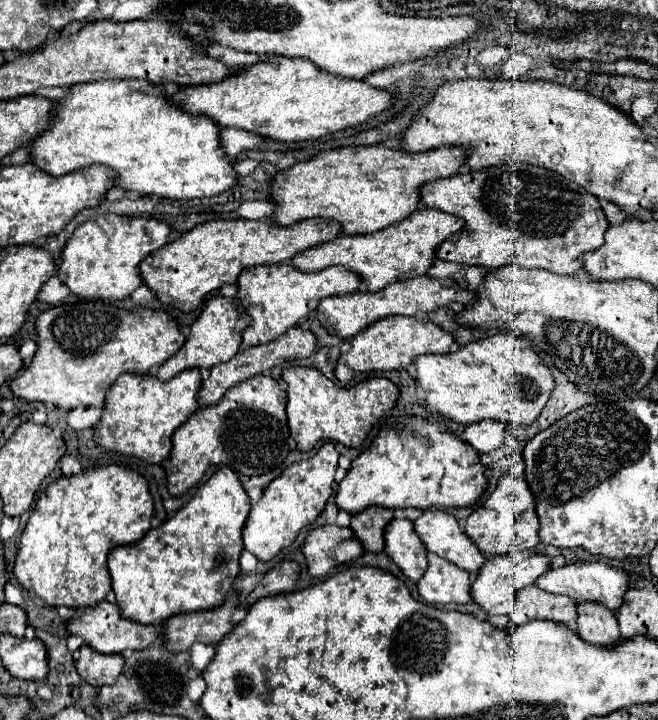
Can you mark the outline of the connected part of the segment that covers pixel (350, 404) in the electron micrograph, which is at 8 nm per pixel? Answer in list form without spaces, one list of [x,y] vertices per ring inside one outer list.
[[[302,366],[286,368],[282,372],[282,378],[288,384],[286,416],[290,436],[296,440],[298,450],[302,452],[312,450],[320,438],[340,442],[352,448],[360,446],[366,440],[370,428],[376,424],[376,420],[386,410],[390,410],[398,398],[398,388],[388,378],[370,378],[356,386],[342,388],[328,380],[320,370]]]

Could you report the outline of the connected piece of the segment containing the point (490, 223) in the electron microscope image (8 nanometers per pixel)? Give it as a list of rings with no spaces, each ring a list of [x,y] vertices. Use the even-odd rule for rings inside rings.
[[[502,164],[474,172],[458,172],[450,178],[420,186],[418,194],[424,206],[444,210],[464,220],[462,230],[454,232],[442,244],[438,244],[436,258],[466,266],[476,264],[488,270],[512,264],[520,268],[544,268],[554,274],[576,274],[582,268],[582,254],[600,248],[608,228],[608,220],[596,196],[566,180],[564,176],[532,164]]]

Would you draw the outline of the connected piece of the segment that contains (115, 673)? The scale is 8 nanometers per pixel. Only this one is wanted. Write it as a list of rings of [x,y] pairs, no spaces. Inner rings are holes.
[[[88,646],[78,650],[76,670],[80,678],[84,678],[92,686],[108,686],[114,684],[124,668],[122,654],[98,654]]]

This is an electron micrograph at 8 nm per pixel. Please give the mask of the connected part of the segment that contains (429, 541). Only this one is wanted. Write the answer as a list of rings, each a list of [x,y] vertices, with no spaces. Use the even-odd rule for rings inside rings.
[[[424,510],[414,522],[414,530],[428,552],[450,560],[466,572],[476,572],[476,568],[480,568],[486,560],[476,544],[472,544],[472,540],[468,540],[468,536],[460,530],[458,520],[444,510]]]

